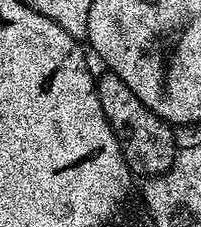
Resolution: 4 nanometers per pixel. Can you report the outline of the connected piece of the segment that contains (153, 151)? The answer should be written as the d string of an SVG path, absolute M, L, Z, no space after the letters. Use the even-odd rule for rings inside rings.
M108 70L102 71L96 77L99 106L103 106L103 114L111 130L116 134L121 147L123 158L127 162L130 172L141 178L162 176L173 164L179 151L179 143L173 137L174 129L160 120L139 98L135 98L135 90L119 78L119 74ZM141 175L141 176L140 176Z

